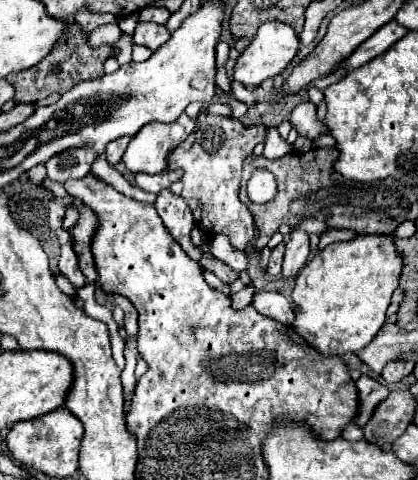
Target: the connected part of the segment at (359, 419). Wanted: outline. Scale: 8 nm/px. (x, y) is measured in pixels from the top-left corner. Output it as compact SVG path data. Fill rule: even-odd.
M362 375L358 381L356 381L356 389L358 389L358 413L356 413L356 419L354 423L364 427L368 423L368 419L372 417L372 411L374 407L384 401L388 397L388 389L384 385L380 385L378 381Z

